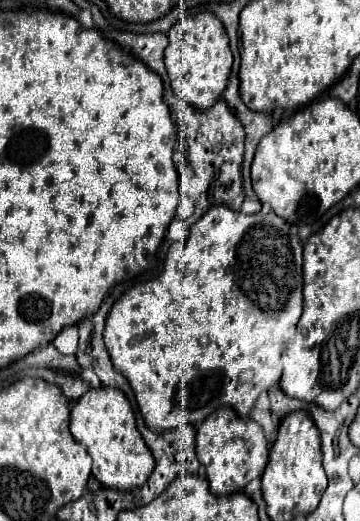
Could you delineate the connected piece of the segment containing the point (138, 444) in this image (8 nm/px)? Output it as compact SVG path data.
M93 388L85 392L71 410L71 434L77 442L85 444L93 460L93 476L107 488L113 490L135 490L147 482L155 468L155 460L147 444L143 442L135 414L123 392L117 388Z

